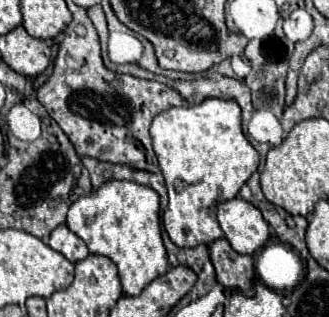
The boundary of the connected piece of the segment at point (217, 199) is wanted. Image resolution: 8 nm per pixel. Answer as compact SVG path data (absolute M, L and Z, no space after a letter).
M205 99L197 105L189 107L171 107L155 115L151 123L151 139L153 149L163 171L167 191L169 191L169 205L163 213L163 225L167 235L177 247L197 247L197 245L211 245L215 239L223 237L223 231L217 223L215 209L219 203L233 199L239 189L247 183L247 179L259 167L259 153L249 143L241 129L241 107L235 99Z

